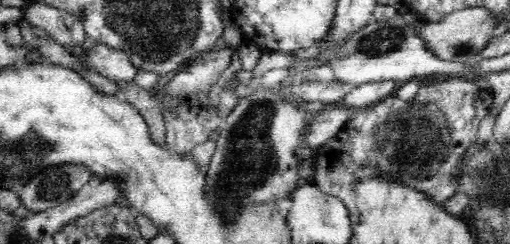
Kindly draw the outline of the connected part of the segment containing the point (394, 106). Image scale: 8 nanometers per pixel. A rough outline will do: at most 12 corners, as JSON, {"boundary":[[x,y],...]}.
{"boundary":[[450,76],[352,110],[310,182],[354,214],[356,172],[444,202],[494,94]]}

